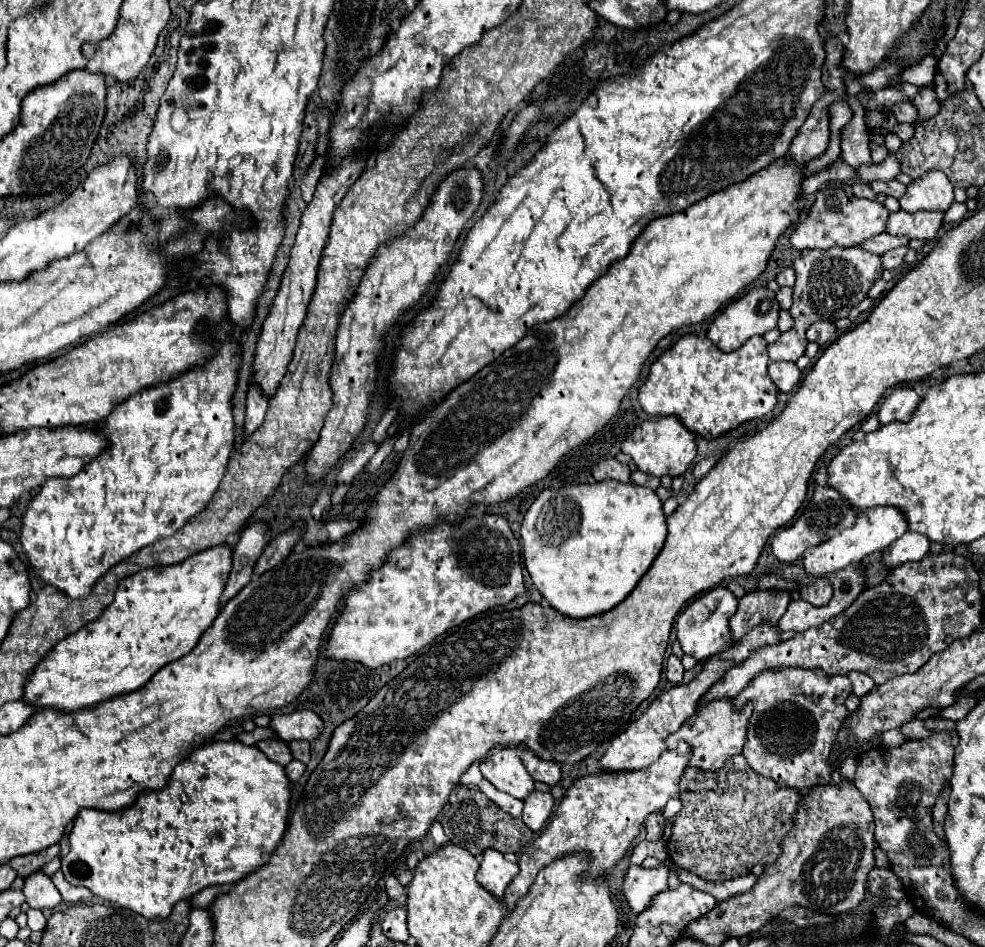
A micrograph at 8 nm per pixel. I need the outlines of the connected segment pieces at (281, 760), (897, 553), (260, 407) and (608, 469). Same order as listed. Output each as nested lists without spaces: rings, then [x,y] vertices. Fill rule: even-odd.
[[[268,738],[268,740],[262,740],[256,744],[272,762],[278,762],[280,766],[286,766],[290,760],[292,760],[292,754],[290,754],[290,748],[286,742],[282,740],[276,740],[276,738]]]
[[[906,532],[904,536],[900,536],[894,544],[890,544],[884,550],[884,562],[888,568],[896,568],[898,564],[904,562],[912,562],[912,560],[920,560],[928,554],[930,550],[930,540],[928,536],[922,536],[918,532]]]
[[[252,384],[248,390],[248,400],[246,400],[246,436],[252,434],[264,420],[264,414],[268,410],[268,398],[262,394],[258,384]]]
[[[614,458],[610,460],[604,460],[604,462],[598,462],[594,468],[592,468],[592,476],[596,480],[606,480],[606,478],[614,478],[618,482],[630,482],[630,468]]]

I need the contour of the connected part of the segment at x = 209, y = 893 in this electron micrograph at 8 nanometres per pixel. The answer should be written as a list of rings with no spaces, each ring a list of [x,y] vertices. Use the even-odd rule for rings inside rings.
[[[212,886],[212,888],[206,888],[206,890],[198,892],[196,896],[192,896],[190,904],[192,904],[192,908],[208,908],[212,904],[212,900],[216,896],[220,896],[220,894],[222,894],[222,888],[220,886]]]

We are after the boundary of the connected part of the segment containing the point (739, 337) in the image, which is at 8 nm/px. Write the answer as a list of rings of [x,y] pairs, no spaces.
[[[752,288],[750,292],[746,292],[744,296],[740,296],[738,300],[730,302],[718,316],[716,320],[710,324],[706,336],[722,350],[722,352],[732,352],[738,350],[746,340],[750,340],[752,336],[762,336],[768,330],[776,328],[778,324],[778,312],[780,306],[776,302],[776,294],[770,292],[768,288]]]

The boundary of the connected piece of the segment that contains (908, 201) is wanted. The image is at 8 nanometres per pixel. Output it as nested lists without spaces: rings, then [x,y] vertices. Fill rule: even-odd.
[[[930,172],[914,180],[906,194],[900,198],[900,206],[904,212],[920,212],[920,210],[940,210],[946,212],[954,202],[954,186],[946,180],[942,172]]]

